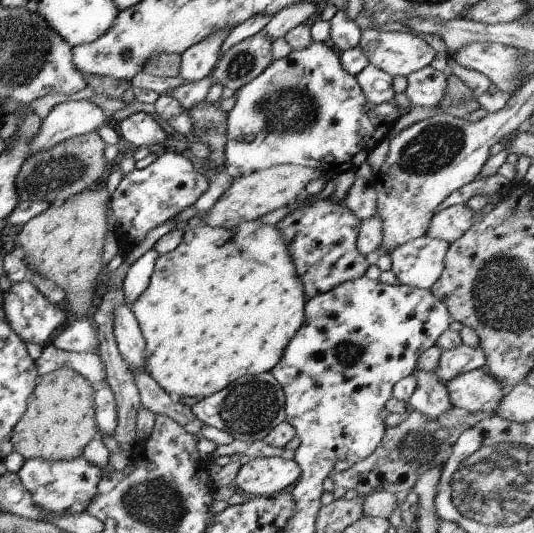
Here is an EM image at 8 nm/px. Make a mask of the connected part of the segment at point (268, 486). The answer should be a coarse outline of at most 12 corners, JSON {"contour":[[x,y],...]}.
{"contour":[[292,456],[242,465],[234,484],[246,496],[290,489],[301,468]]}

